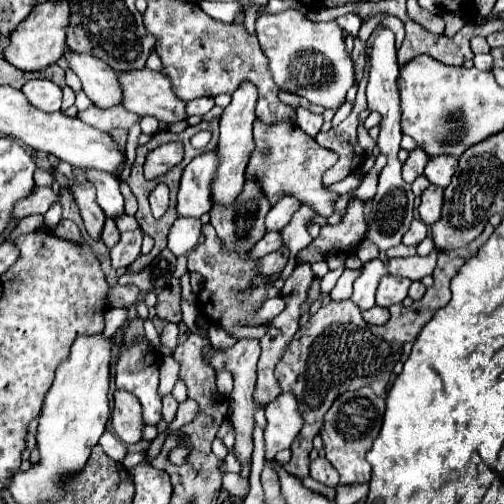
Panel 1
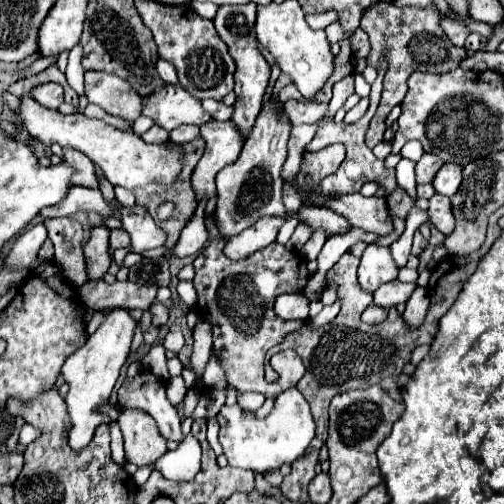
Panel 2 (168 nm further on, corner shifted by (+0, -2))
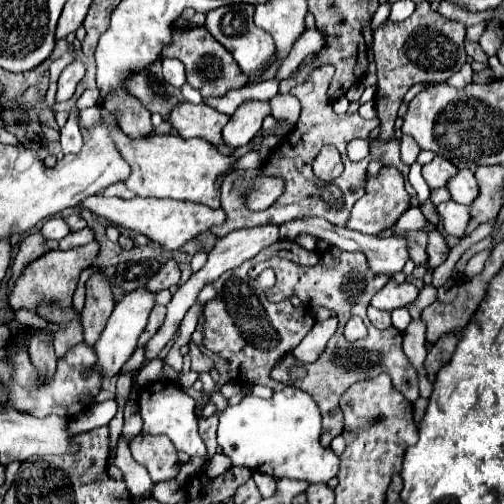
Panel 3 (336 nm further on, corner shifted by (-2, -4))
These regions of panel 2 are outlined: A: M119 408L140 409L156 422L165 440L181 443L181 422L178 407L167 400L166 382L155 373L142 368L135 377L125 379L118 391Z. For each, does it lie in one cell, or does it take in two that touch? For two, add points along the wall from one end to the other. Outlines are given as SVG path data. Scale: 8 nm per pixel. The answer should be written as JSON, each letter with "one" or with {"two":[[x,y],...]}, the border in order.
{"A":"one"}

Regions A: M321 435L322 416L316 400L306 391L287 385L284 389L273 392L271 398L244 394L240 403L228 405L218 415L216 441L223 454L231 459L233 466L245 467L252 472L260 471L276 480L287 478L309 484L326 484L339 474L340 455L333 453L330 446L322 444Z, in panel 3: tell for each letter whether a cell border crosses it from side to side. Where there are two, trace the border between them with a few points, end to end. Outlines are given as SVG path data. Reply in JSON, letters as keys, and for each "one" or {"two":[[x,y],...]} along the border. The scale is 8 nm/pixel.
{"A":"one"}

